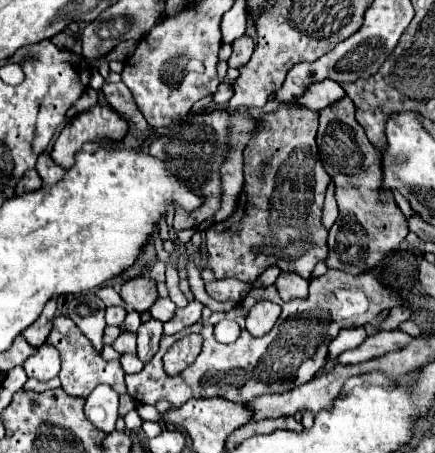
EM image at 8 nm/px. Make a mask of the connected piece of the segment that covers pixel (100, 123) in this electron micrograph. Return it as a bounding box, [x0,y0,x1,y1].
[50,106,128,170]

